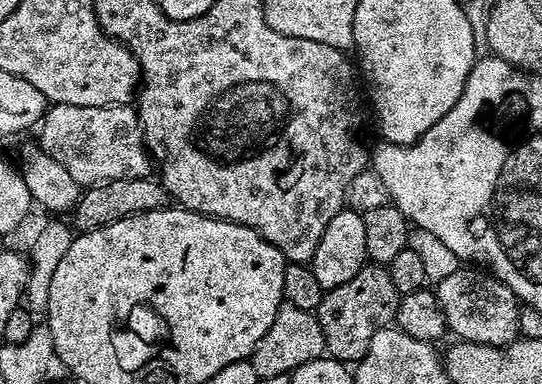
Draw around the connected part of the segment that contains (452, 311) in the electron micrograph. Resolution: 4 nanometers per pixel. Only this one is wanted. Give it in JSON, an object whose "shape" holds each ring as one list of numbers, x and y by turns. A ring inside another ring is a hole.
{"shape":[[461,267,437,282,433,289,448,330,460,341,482,345,510,345,519,337,517,311,521,304,515,292,490,272,475,267]]}

